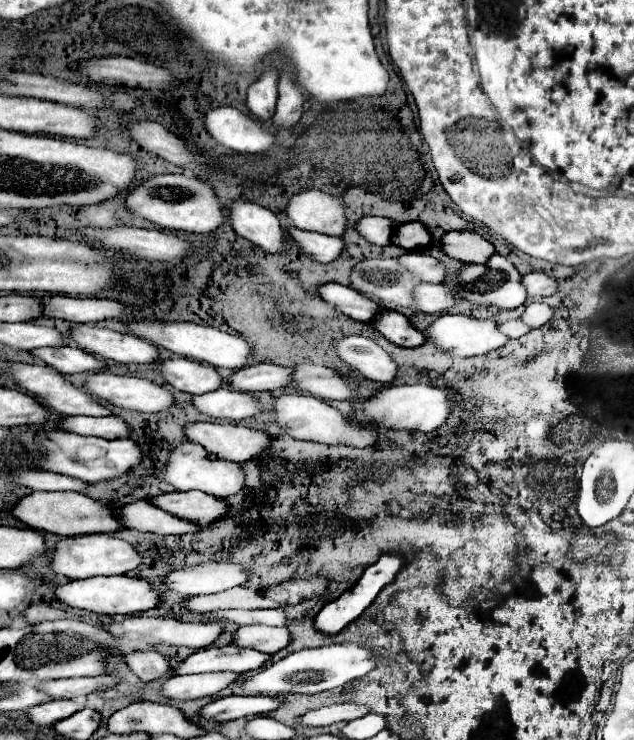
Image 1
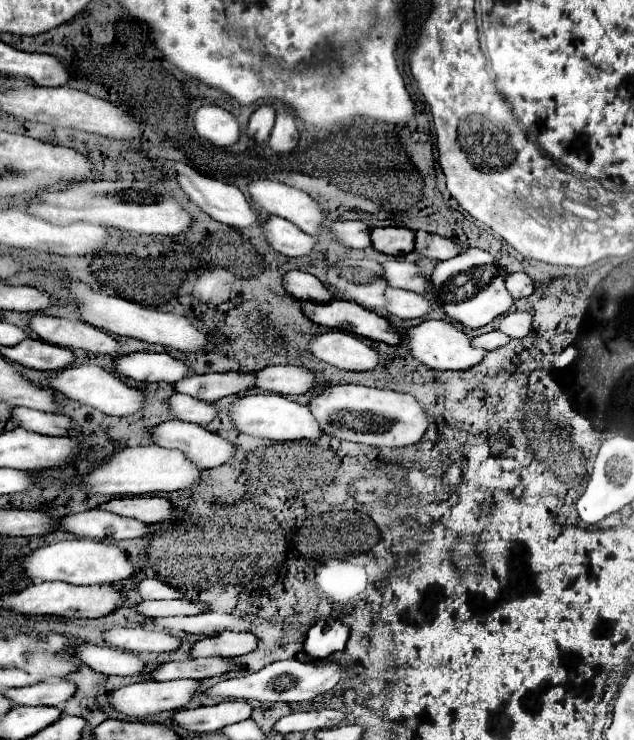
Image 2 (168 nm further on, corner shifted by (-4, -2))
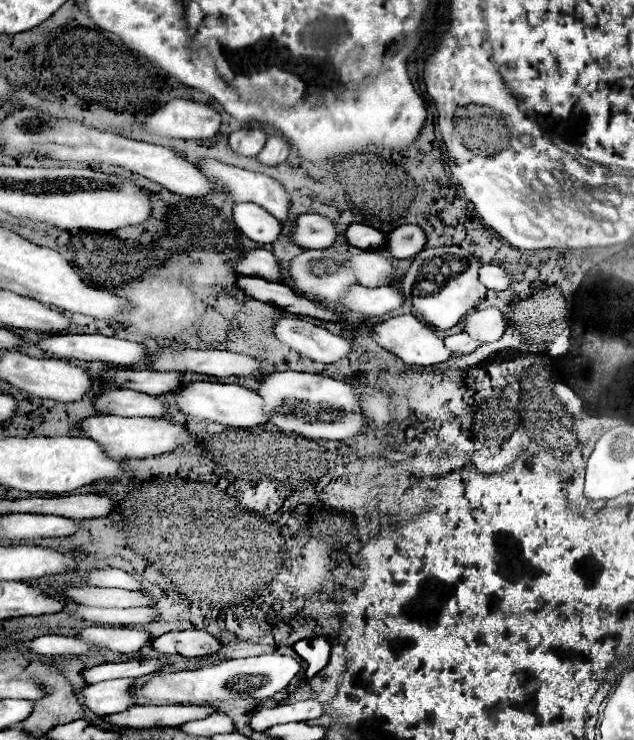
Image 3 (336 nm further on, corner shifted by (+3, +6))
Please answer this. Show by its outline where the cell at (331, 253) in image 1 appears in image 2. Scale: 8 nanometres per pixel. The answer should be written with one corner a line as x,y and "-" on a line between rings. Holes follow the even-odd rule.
273,215
263,221
263,231
271,247
287,257
311,255
317,245
317,239
313,235
307,235
299,231
293,223
287,223
285,219
279,219

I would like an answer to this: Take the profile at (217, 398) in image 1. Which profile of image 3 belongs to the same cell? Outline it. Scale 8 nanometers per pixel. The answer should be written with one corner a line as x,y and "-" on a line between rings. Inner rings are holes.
106,389
96,397
96,407
104,415
118,417
162,417
166,413
166,405
158,397
144,395
130,389

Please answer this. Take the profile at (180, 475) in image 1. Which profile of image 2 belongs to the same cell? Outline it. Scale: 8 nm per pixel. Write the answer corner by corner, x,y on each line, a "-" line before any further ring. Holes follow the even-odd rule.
159,445
147,447
127,447
125,451
113,455
109,461
101,463
91,475
85,477
89,489
93,493
107,493
107,495
127,495
137,497
145,493
159,493
159,491
179,491
185,487
195,487
207,469
195,467
183,451
171,451

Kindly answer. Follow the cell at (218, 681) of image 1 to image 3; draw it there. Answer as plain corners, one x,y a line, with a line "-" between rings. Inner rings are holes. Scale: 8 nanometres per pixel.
112,679
94,685
86,685
80,693
84,697
84,705
96,715
112,715
128,709
134,703
130,693
134,681
132,679

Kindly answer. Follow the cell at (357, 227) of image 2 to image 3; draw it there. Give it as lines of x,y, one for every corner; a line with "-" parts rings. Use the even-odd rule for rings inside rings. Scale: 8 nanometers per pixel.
298,215
292,229
292,241
302,249
326,249
336,241
336,227
322,215

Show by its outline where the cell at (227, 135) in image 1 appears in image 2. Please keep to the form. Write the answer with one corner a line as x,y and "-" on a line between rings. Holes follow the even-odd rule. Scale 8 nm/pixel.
207,105
195,113
195,131
217,147
231,147
239,141
239,121
223,107

